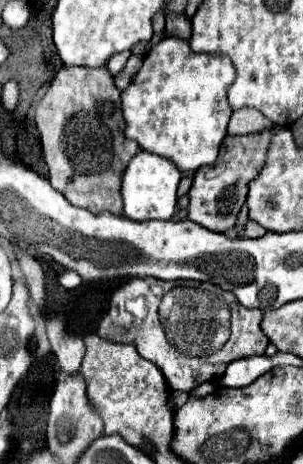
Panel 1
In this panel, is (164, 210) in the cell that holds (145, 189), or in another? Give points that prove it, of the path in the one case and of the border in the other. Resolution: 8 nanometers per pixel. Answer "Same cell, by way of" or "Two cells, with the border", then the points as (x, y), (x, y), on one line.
Same cell, by way of (154, 198)

